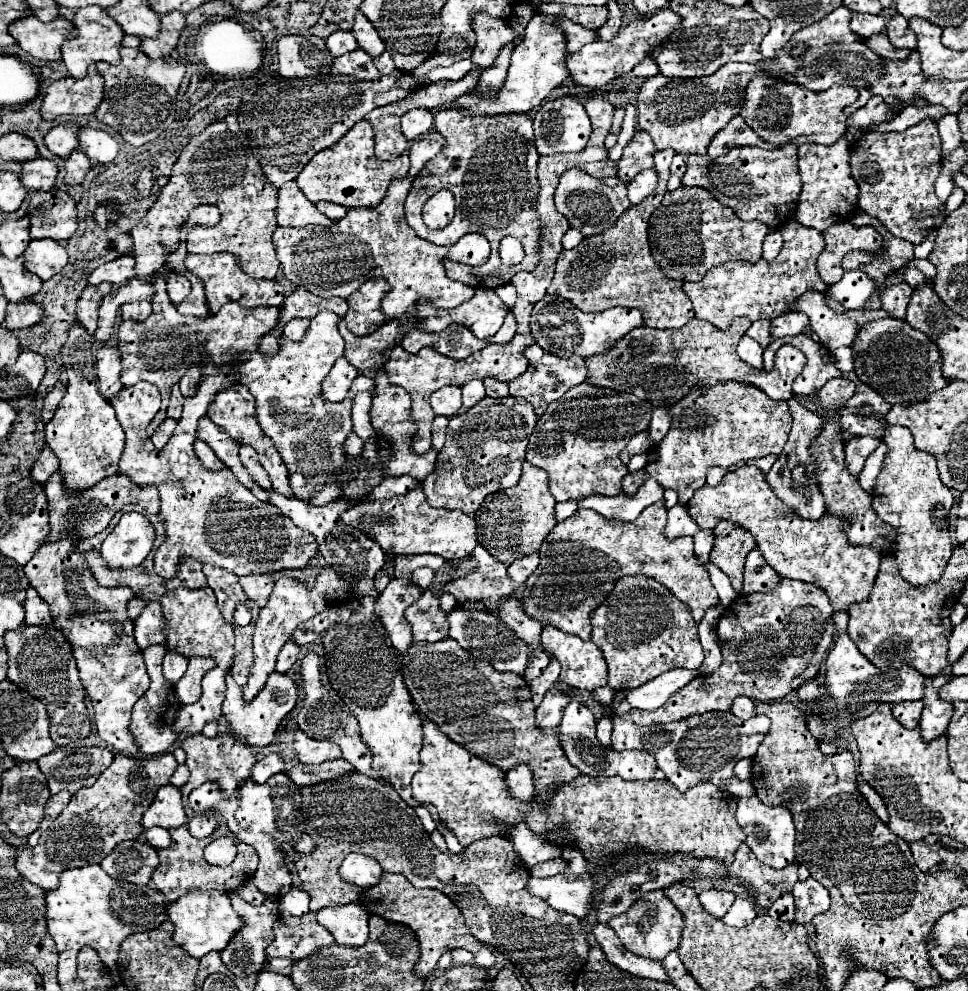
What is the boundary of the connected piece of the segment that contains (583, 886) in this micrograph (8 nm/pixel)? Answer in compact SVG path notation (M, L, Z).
M565 847L562 857L570 861L570 867L554 877L546 877L546 879L538 879L538 877L528 877L528 891L540 899L544 899L552 909L556 911L564 911L564 913L572 913L580 919L586 917L588 909L594 905L594 881L587 868L586 860L578 848Z

